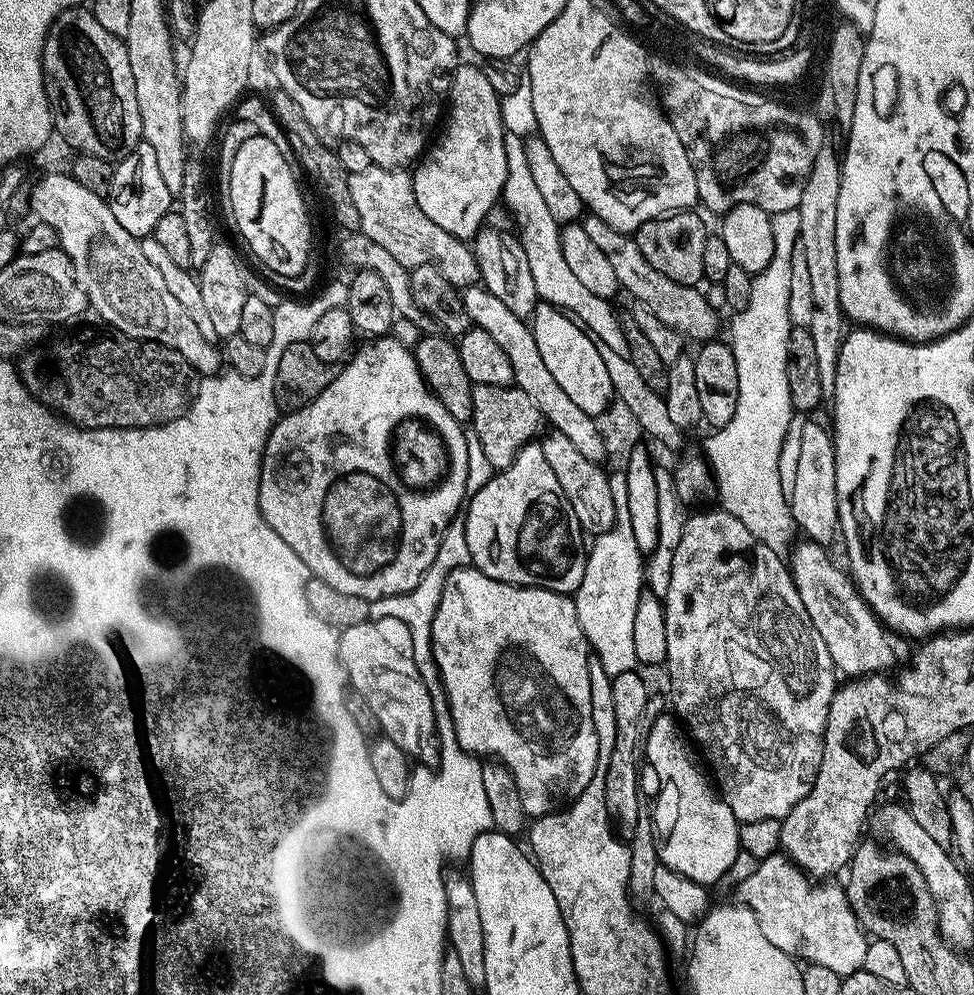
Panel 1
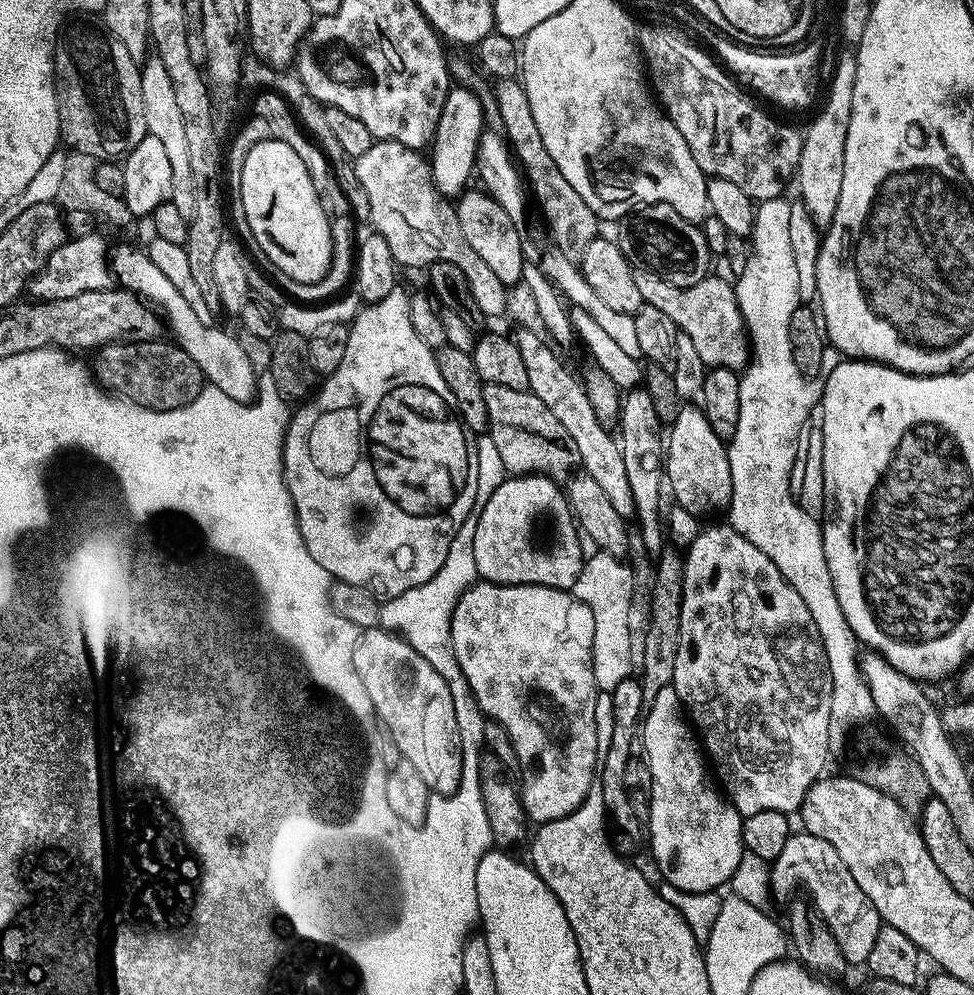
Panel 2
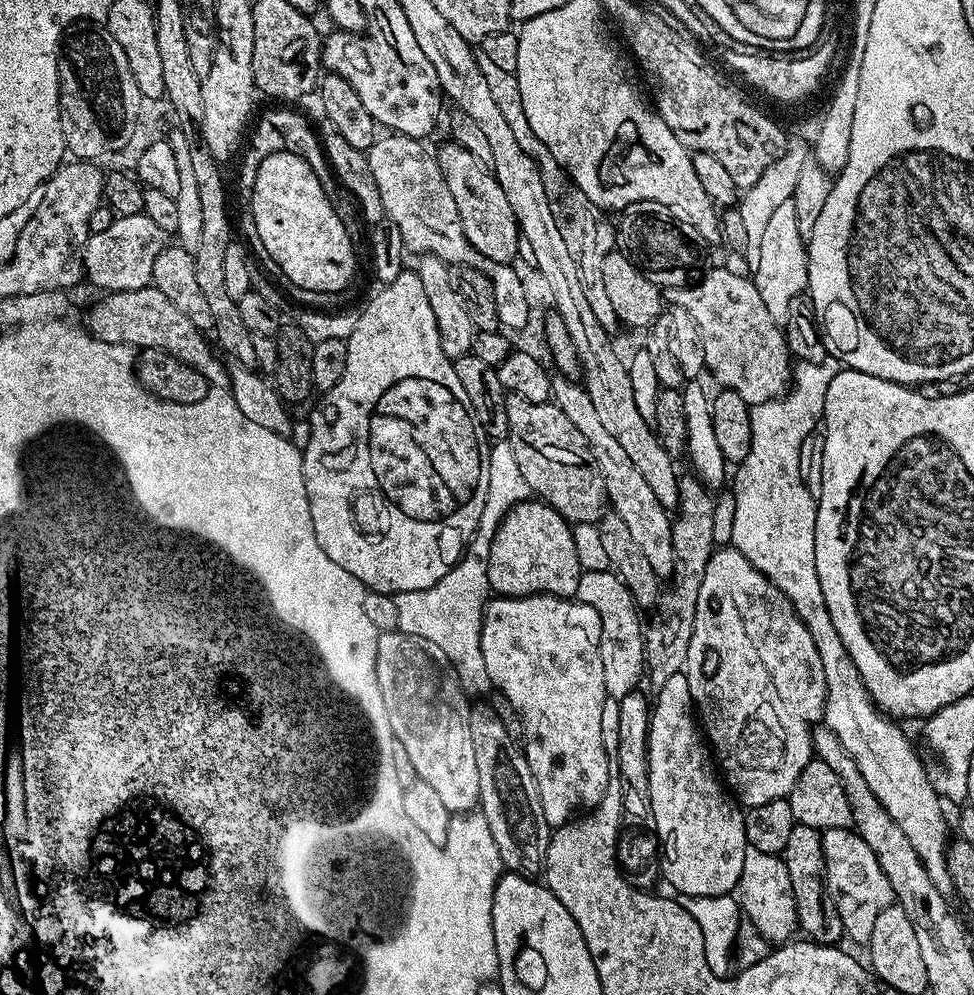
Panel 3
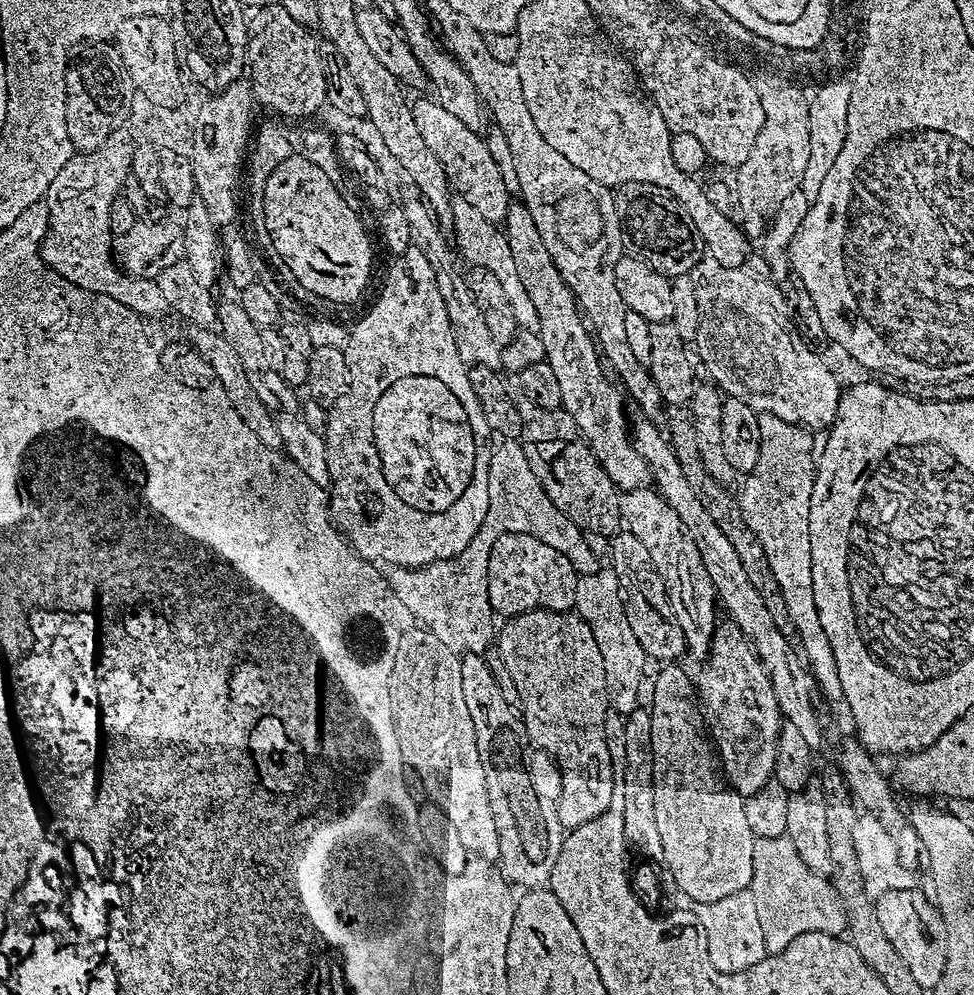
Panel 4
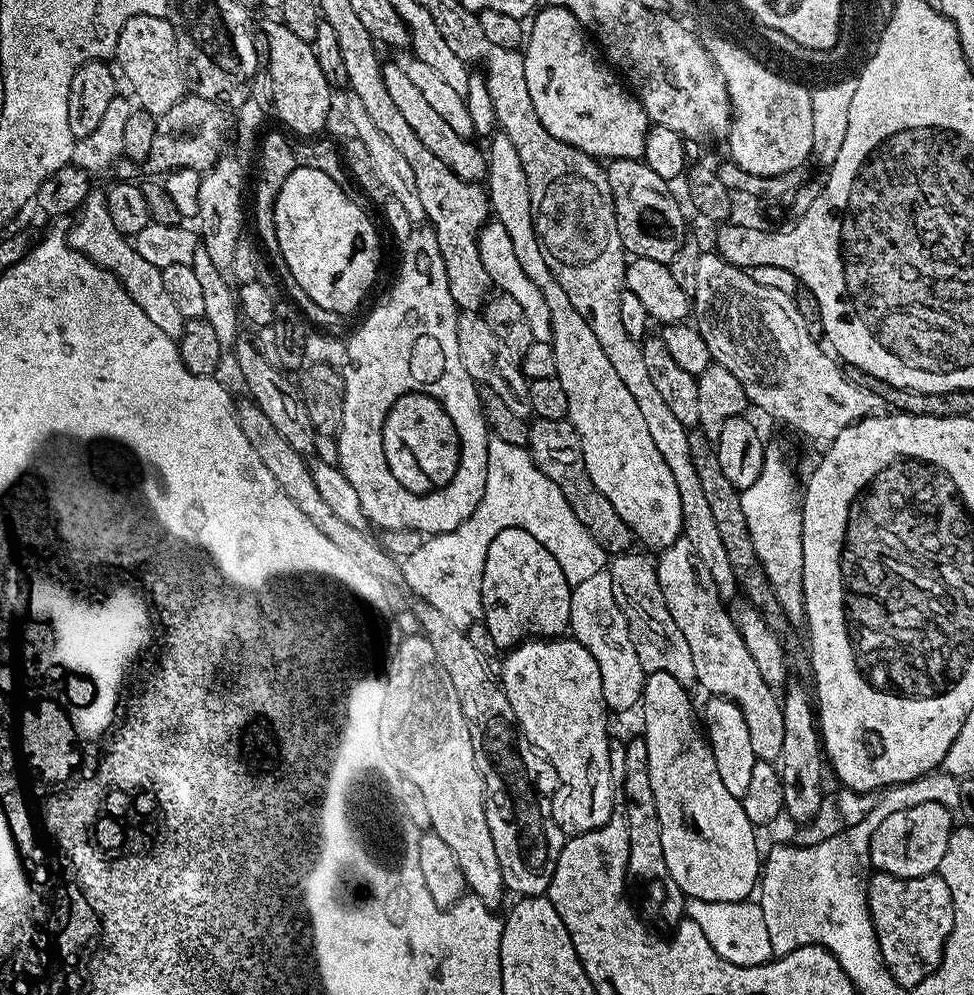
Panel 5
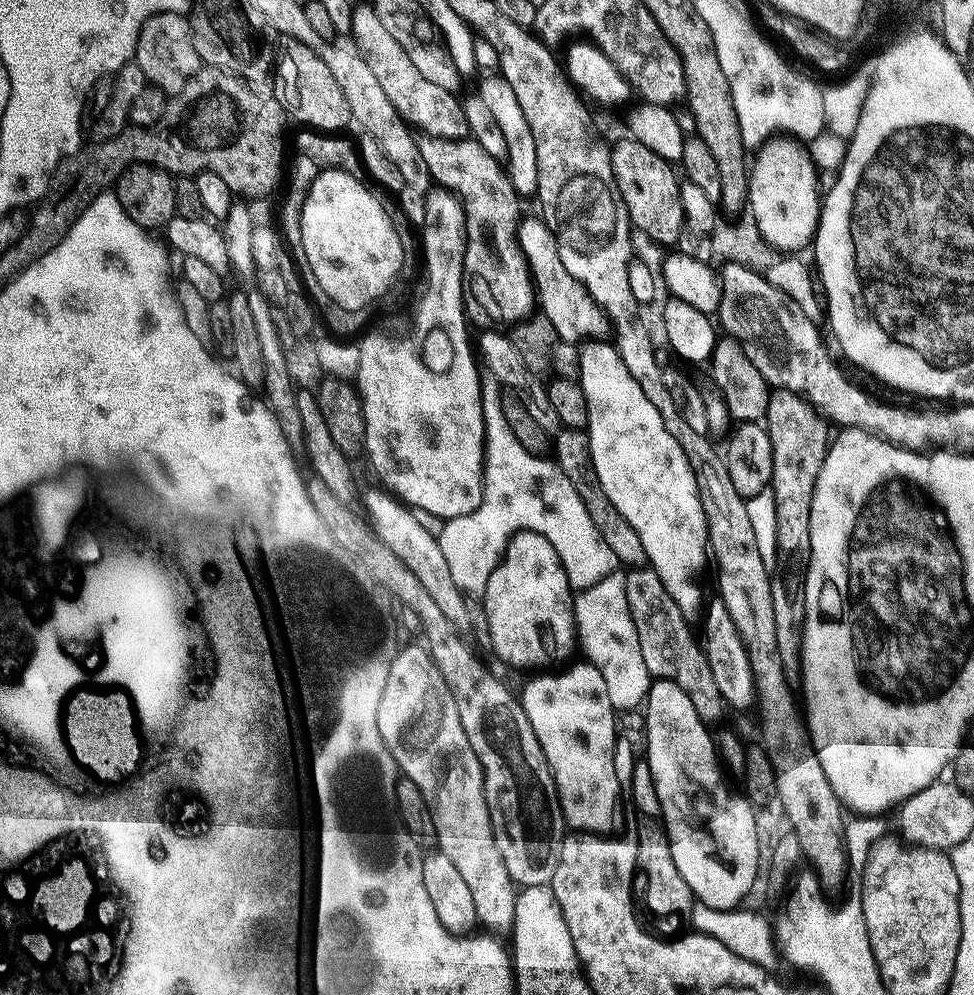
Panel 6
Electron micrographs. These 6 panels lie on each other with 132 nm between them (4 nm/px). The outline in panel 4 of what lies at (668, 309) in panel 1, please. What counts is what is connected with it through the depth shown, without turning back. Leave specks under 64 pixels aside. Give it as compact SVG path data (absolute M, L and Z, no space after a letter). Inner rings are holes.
M719 266L705 267L703 269L704 277L698 280L696 284L696 301L698 302L698 330L696 331L696 339L694 347L700 351L700 360L704 363L704 368L709 372L711 383L720 390L725 397L737 400L738 402L746 402L746 406L750 406L758 414L765 416L773 416L774 418L782 418L782 422L787 424L794 424L801 428L809 430L817 430L816 428L827 429L836 422L836 411L840 405L840 398L842 395L842 388L836 385L834 377L828 373L828 368L807 348L805 337L794 327L792 317L790 315L790 304L778 289L772 285L767 279L760 279L754 281L752 278L745 276L743 271L735 268L722 268ZM768 311L772 311L776 315L776 320L768 320Z

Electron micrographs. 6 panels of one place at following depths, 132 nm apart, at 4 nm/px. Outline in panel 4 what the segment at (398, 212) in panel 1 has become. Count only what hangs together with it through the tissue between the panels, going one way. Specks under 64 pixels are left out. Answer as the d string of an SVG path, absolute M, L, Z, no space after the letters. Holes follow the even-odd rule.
M457 199L454 204L454 233L460 239L460 248L464 251L464 256L468 260L473 260L473 265L487 268L498 282L502 282L502 290L506 298L510 298L510 306L514 309L514 322L517 329L525 333L539 333L538 310L535 309L532 296L526 294L526 287L522 286L522 278L518 274L518 266L514 266L514 254L510 254L507 235L503 231L497 230L488 221L474 210L466 201Z

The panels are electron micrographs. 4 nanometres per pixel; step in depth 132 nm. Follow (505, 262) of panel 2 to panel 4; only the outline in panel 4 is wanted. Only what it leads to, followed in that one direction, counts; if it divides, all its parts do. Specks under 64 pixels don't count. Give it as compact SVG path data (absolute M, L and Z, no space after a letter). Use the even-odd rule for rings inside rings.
M443 106L436 108L415 109L417 120L420 122L420 133L426 146L438 158L448 175L451 191L459 199L466 201L489 224L496 226L508 219L508 188L504 185L504 176L496 165L490 149L484 145L483 135L467 128L454 114L450 114Z

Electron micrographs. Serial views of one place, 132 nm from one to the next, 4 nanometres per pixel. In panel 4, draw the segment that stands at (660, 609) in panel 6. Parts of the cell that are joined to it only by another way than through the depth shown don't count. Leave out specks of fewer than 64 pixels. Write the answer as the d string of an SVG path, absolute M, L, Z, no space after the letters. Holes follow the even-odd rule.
M619 531L611 537L612 544L612 564L610 571L618 578L618 590L620 591L620 601L624 603L624 613L626 622L638 638L638 646L642 646L645 657L649 661L664 660L660 662L676 662L681 655L685 655L684 636L680 633L680 628L671 615L660 613L660 608L656 605L656 600L665 599L664 588L660 585L660 579L652 571L650 554L646 554L646 546L634 538L634 534L626 531Z

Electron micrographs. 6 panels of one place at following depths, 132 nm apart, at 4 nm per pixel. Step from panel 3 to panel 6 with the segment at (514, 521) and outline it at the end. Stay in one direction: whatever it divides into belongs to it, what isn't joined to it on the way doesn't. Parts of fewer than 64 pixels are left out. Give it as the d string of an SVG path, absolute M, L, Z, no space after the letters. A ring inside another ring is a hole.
M518 532L511 540L508 541L508 546L504 550L503 557L496 569L490 574L490 578L484 587L484 595L482 603L486 614L486 622L489 623L489 645L491 650L496 651L496 656L504 664L509 664L512 668L536 668L532 670L544 670L547 664L563 665L568 655L572 652L572 647L575 649L578 644L576 634L576 613L574 611L574 589L568 582L568 575L562 566L562 562L558 558L558 554L554 550L554 546L550 546L550 542L546 542L546 538L537 532Z

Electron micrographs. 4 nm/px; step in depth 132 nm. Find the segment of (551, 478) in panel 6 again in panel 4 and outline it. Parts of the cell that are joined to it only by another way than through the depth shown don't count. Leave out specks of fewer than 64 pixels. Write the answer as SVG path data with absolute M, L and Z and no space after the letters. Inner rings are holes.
M504 440L492 448L488 467L488 489L490 502L486 518L478 534L474 534L470 546L466 546L462 554L449 560L427 564L424 568L393 567L388 576L388 584L392 587L391 595L407 607L413 621L419 622L432 632L434 638L446 642L448 649L457 654L483 654L493 643L494 613L488 597L488 563L490 550L494 550L494 542L498 542L500 536L505 536L507 532L521 532L538 538L546 542L546 546L554 546L554 550L558 550L560 556L568 559L580 576L588 576L598 568L596 556L587 544L589 541L585 533L575 524L571 524L556 509L554 502L550 502L544 487L534 476L534 470L530 470L530 462L523 446L517 441Z

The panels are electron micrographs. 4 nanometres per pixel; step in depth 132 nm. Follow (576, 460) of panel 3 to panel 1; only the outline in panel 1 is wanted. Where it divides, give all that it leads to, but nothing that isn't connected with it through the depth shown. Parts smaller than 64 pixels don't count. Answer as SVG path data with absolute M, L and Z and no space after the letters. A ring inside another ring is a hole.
M485 384L473 387L470 428L478 434L478 442L482 442L482 451L494 470L510 466L518 450L537 439L536 431L539 430L540 424L542 425L542 417L536 401L531 400L521 388Z

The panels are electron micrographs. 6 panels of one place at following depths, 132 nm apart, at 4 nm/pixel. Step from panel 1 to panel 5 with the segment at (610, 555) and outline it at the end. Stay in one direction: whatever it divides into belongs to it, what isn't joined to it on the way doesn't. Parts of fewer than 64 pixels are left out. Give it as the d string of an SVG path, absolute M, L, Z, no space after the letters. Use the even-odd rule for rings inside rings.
M607 571L594 574L594 578L586 578L586 582L573 587L570 632L577 642L590 650L594 662L598 662L605 705L613 713L628 712L635 704L637 707L644 696L646 673L642 662L638 662L638 650L634 650L624 610L616 600L612 577Z

